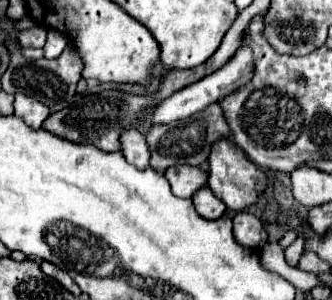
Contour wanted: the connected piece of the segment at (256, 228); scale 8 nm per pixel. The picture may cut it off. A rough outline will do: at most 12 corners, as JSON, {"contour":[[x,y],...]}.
{"contour":[[246,211],[234,217],[234,239],[262,249],[268,235],[258,217]]}

